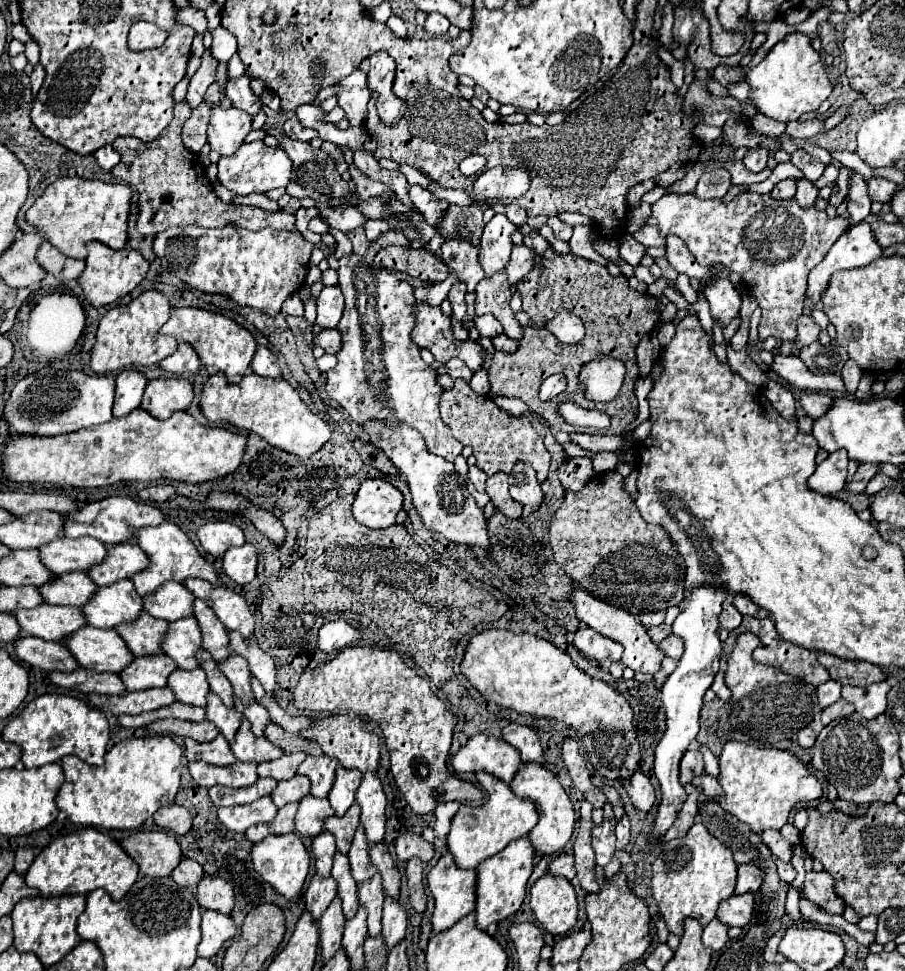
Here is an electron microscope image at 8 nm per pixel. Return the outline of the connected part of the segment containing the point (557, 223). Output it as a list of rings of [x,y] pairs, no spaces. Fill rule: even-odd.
[[[548,217],[546,225],[548,225],[548,227],[554,231],[556,239],[562,239],[562,241],[570,241],[570,237],[572,237],[572,227],[570,227],[570,225],[562,223],[558,217]]]

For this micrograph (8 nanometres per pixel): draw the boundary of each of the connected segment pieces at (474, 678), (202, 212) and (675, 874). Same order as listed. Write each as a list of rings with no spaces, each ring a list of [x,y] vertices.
[[[484,629],[468,641],[462,665],[462,675],[488,701],[522,715],[552,717],[572,727],[578,733],[592,775],[628,779],[636,771],[640,747],[632,729],[632,709],[628,701],[604,681],[578,669],[570,655],[550,641],[538,641],[530,633],[516,635],[502,629]]]
[[[186,101],[174,107],[174,119],[162,131],[162,135],[150,143],[144,143],[134,137],[118,137],[112,147],[120,153],[120,163],[112,169],[116,179],[122,179],[126,185],[138,191],[138,221],[136,231],[142,235],[156,235],[170,227],[182,225],[200,225],[200,227],[220,227],[224,223],[236,223],[238,227],[246,227],[252,231],[260,231],[264,227],[274,229],[292,229],[294,215],[286,211],[266,213],[260,207],[250,205],[234,205],[222,203],[210,185],[210,181],[202,175],[204,165],[198,155],[188,151],[180,139],[182,127],[190,117],[190,105]]]
[[[702,823],[692,825],[688,835],[682,839],[664,841],[662,851],[652,865],[652,895],[668,931],[674,935],[682,935],[686,917],[694,917],[702,925],[708,925],[716,917],[718,903],[734,893],[734,885],[736,863],[730,849],[710,835]]]

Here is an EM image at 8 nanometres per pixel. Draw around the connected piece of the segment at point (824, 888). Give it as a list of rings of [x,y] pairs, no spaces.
[[[814,871],[806,873],[806,881],[804,881],[800,893],[802,893],[804,899],[816,903],[818,907],[826,909],[828,913],[842,915],[842,911],[844,911],[844,903],[834,893],[832,877],[826,871],[822,871],[822,873],[814,873]]]

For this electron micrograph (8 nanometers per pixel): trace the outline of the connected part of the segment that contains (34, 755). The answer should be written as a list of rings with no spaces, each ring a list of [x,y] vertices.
[[[46,693],[36,697],[34,701],[30,701],[18,715],[18,719],[10,719],[2,731],[2,739],[4,741],[12,741],[16,745],[22,747],[22,763],[26,769],[30,767],[42,767],[48,763],[58,763],[62,757],[66,755],[76,755],[82,761],[90,763],[90,765],[102,765],[104,763],[104,753],[106,753],[106,745],[108,745],[108,721],[102,713],[90,713],[90,707],[70,695],[54,695],[54,693]]]

